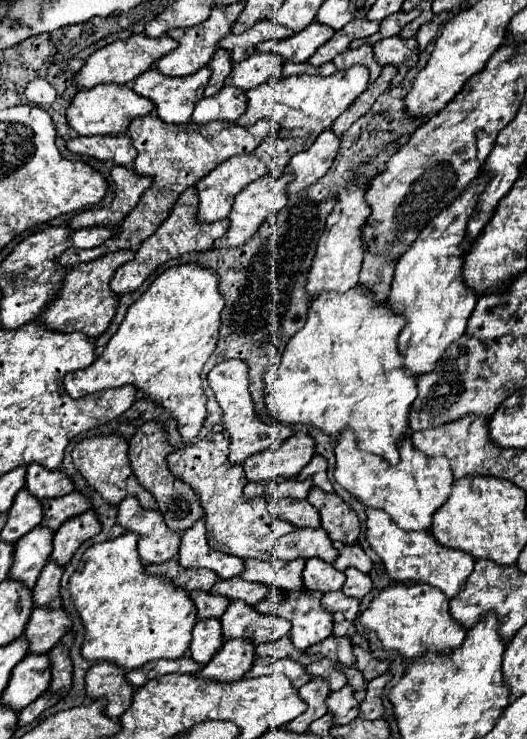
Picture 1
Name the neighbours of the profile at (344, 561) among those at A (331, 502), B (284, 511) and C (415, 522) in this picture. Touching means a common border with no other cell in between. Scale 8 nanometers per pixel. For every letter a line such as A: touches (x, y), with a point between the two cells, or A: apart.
A: touches (344, 542)
B: apart
C: apart

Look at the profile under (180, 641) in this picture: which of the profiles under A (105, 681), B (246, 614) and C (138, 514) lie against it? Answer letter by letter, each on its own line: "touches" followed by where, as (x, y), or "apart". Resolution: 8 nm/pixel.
A: touches (110, 661)
B: apart
C: touches (137, 545)

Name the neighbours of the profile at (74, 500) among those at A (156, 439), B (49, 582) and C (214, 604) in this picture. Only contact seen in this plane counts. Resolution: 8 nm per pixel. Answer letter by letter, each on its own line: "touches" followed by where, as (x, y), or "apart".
A: apart
B: apart
C: apart

